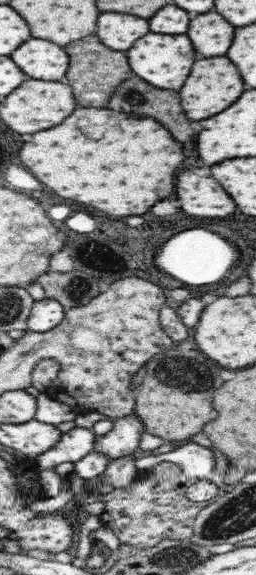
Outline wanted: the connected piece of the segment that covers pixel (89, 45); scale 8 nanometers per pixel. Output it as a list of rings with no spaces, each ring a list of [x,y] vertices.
[[[86,36],[82,40],[76,40],[74,44],[68,44],[66,52],[70,54],[70,68],[66,78],[74,90],[78,106],[104,108],[116,86],[128,76],[132,76],[132,68],[128,66],[124,52],[114,52],[106,48],[102,42],[98,42],[98,36]]]

